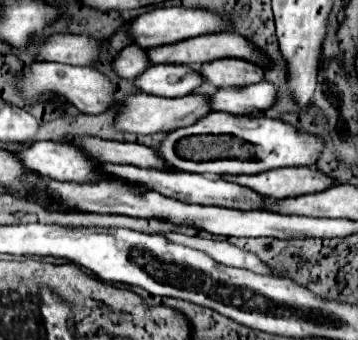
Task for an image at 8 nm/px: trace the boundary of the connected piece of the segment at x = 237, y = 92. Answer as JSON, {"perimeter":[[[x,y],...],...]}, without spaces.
{"perimeter":[[[203,83],[195,89],[195,93],[203,93],[211,99],[213,111],[225,111],[235,115],[249,115],[255,111],[267,111],[273,107],[277,99],[275,83],[255,83],[241,89],[219,89],[211,83]]]}

